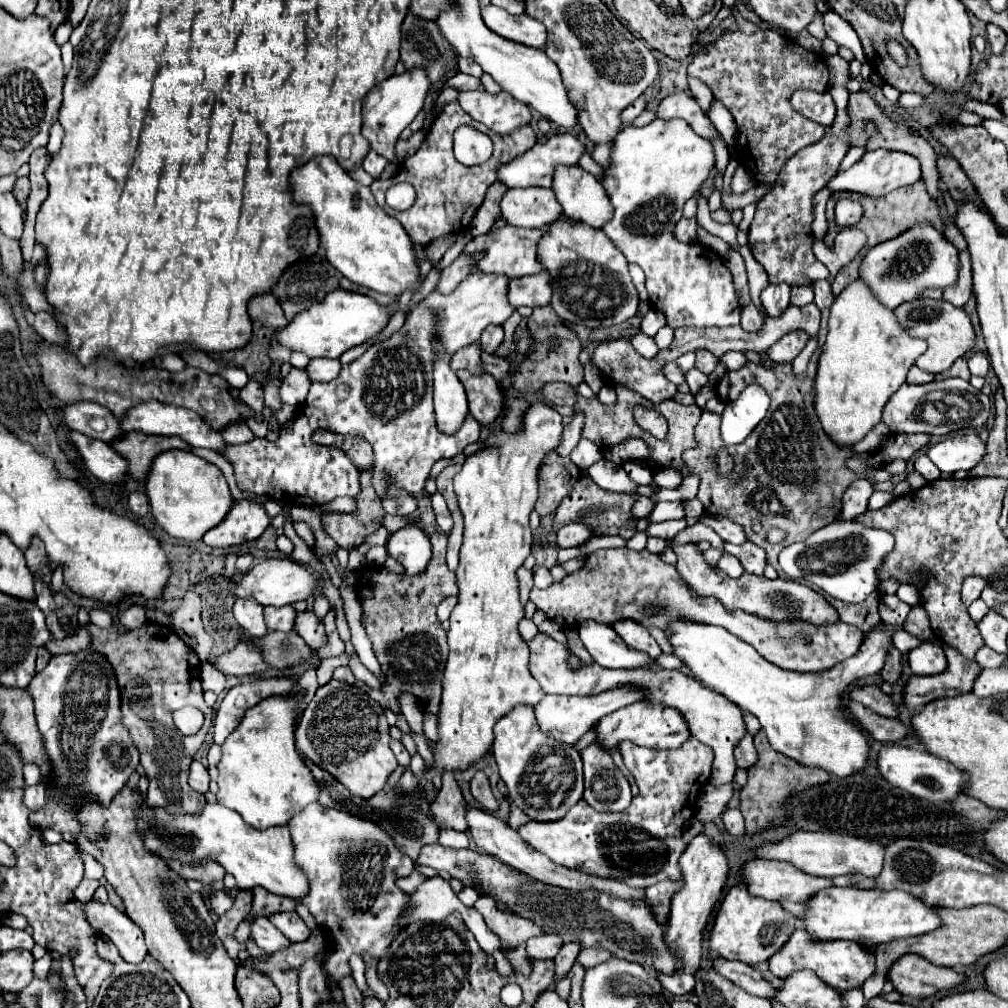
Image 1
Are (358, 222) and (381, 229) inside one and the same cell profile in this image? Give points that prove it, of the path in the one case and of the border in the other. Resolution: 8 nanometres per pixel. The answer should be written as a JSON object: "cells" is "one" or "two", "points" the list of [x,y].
{"cells":"one","points":[[369,226]]}

